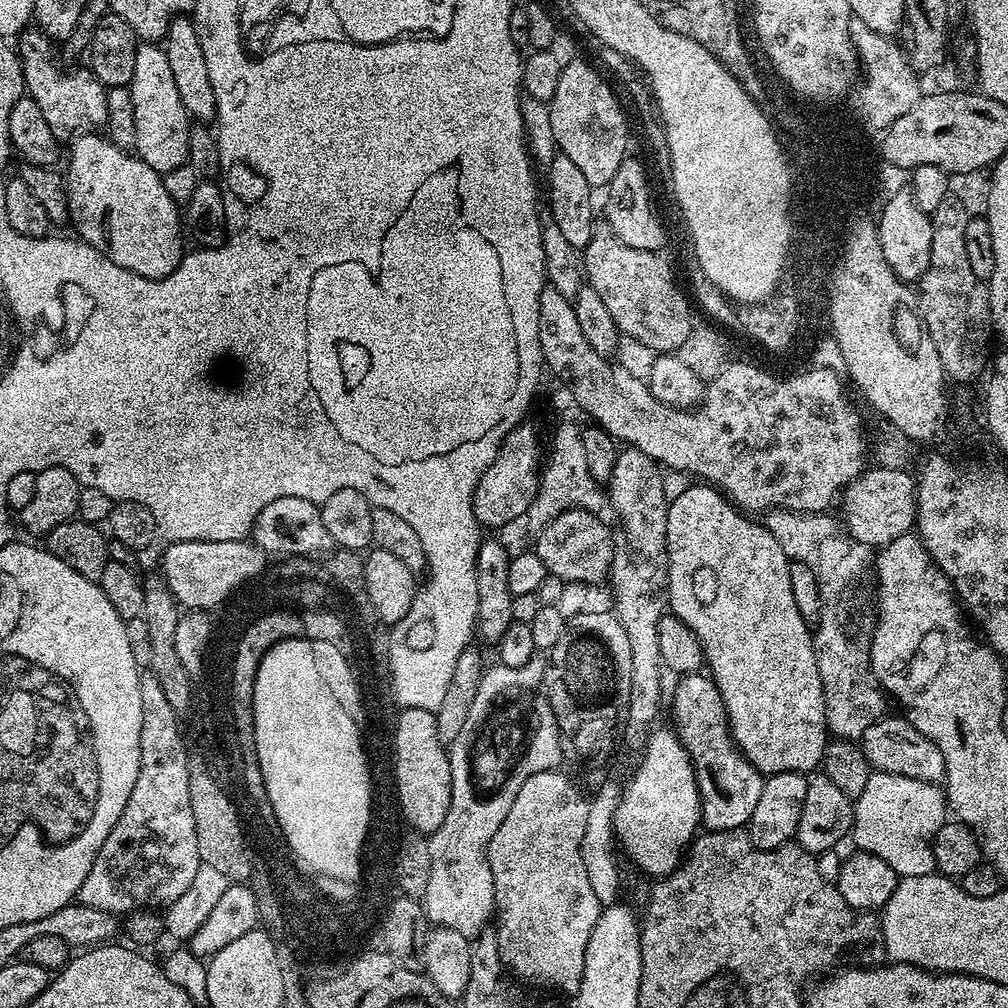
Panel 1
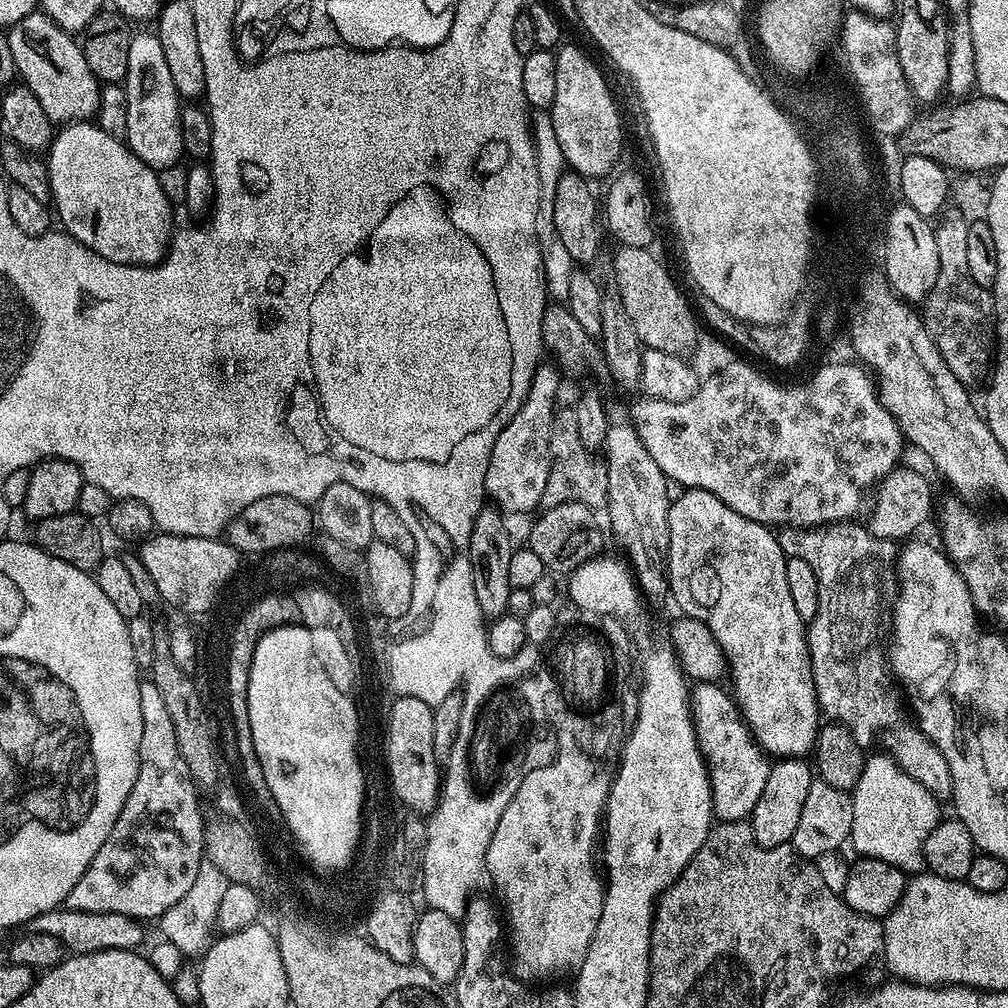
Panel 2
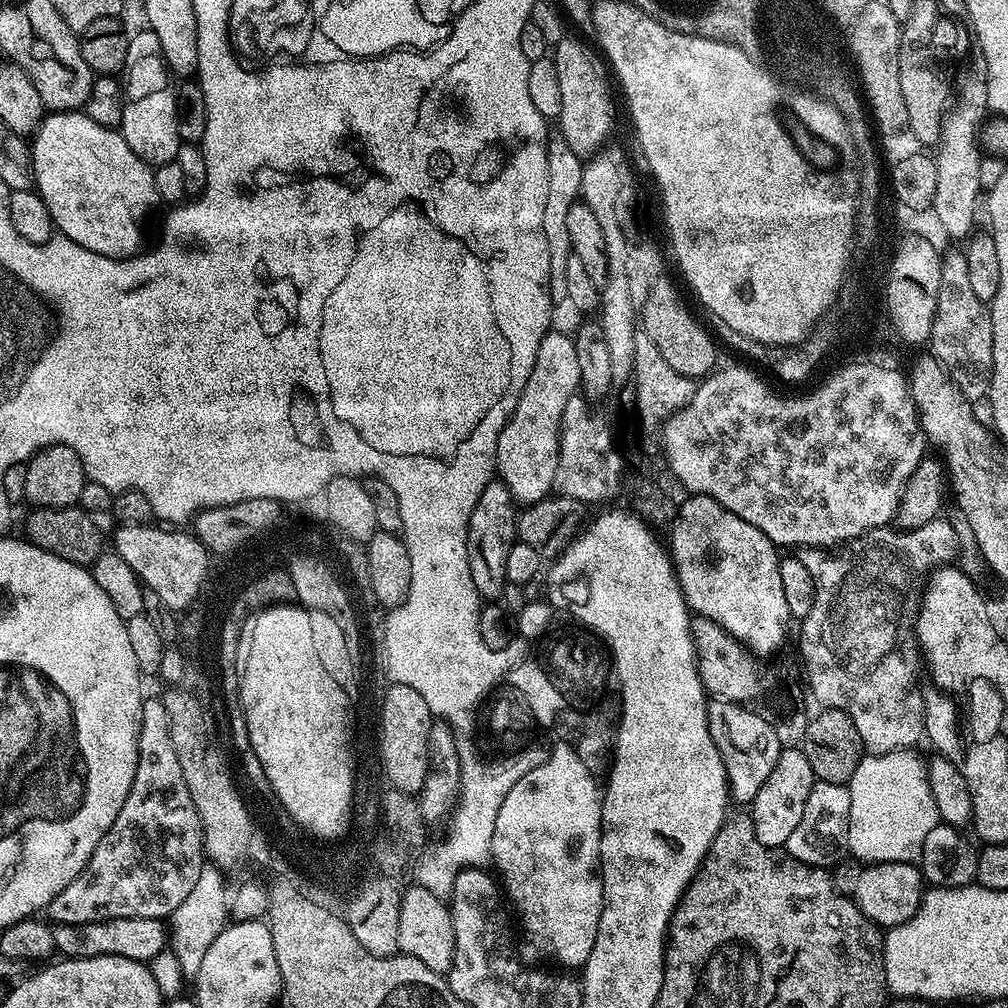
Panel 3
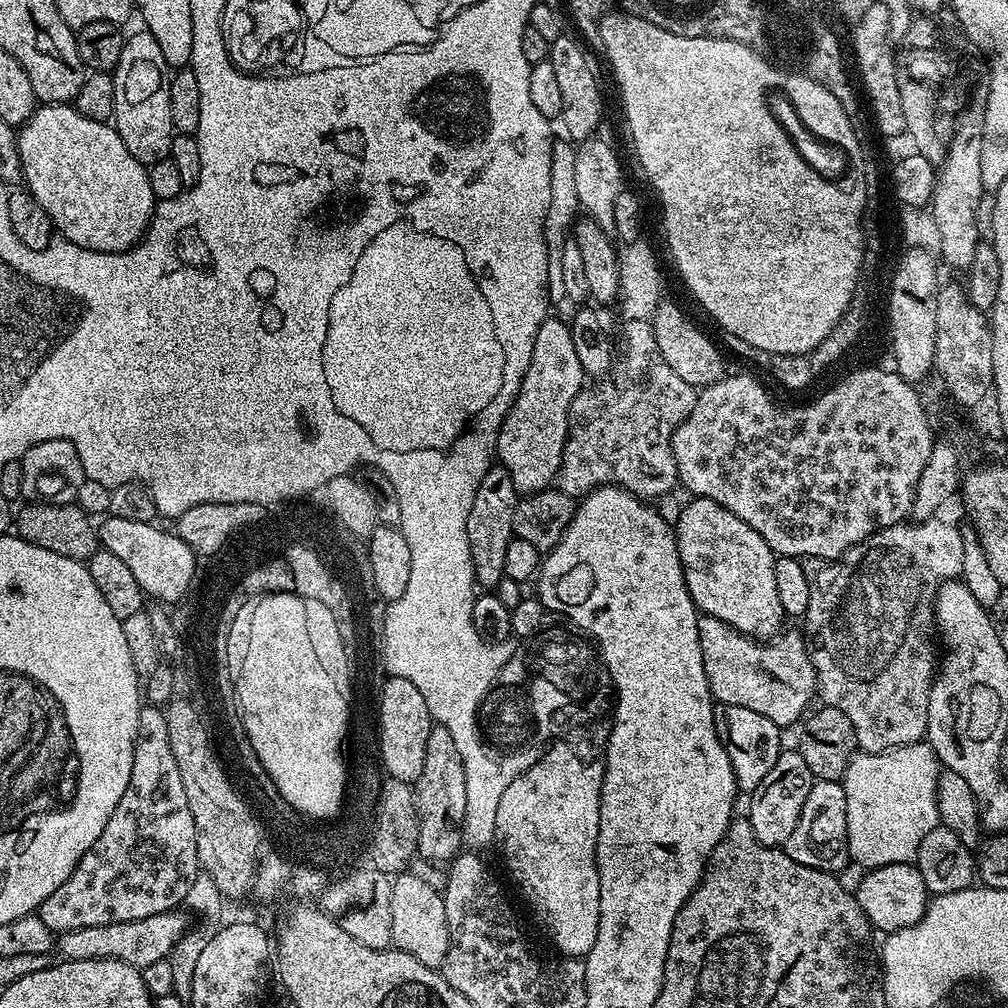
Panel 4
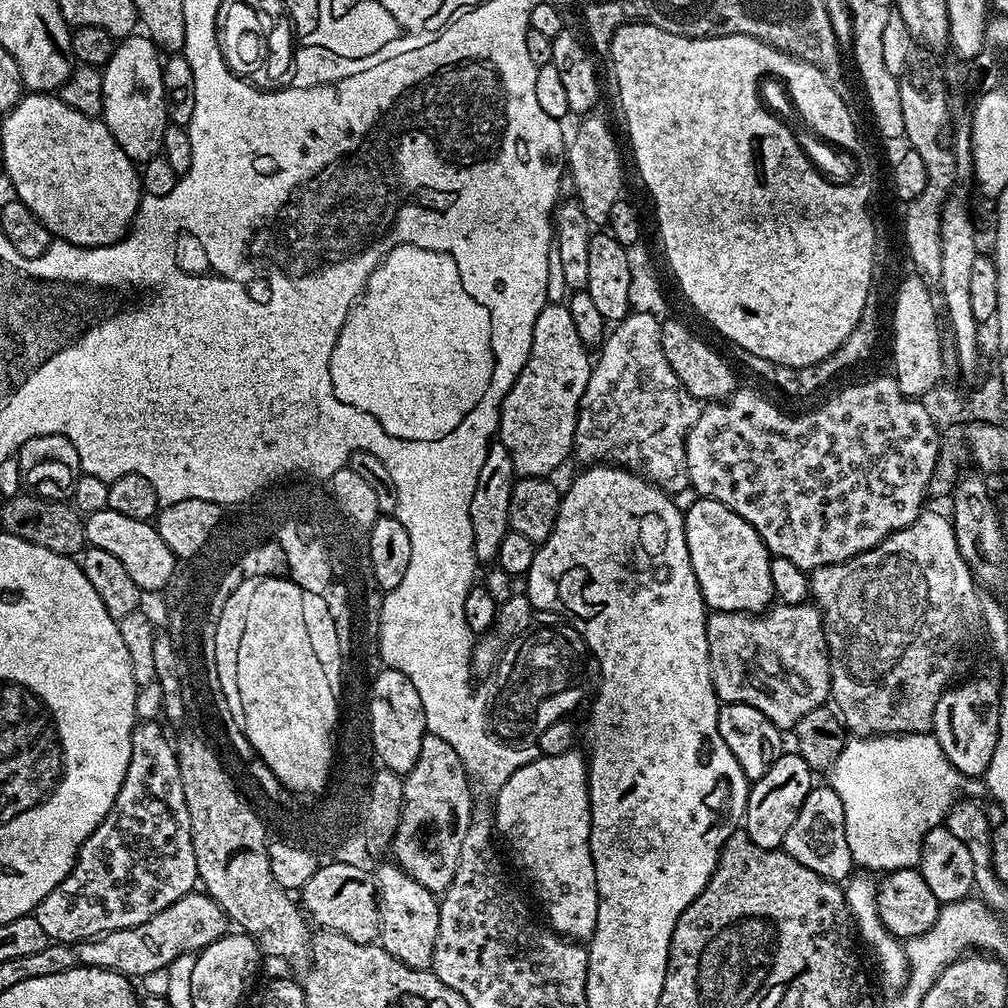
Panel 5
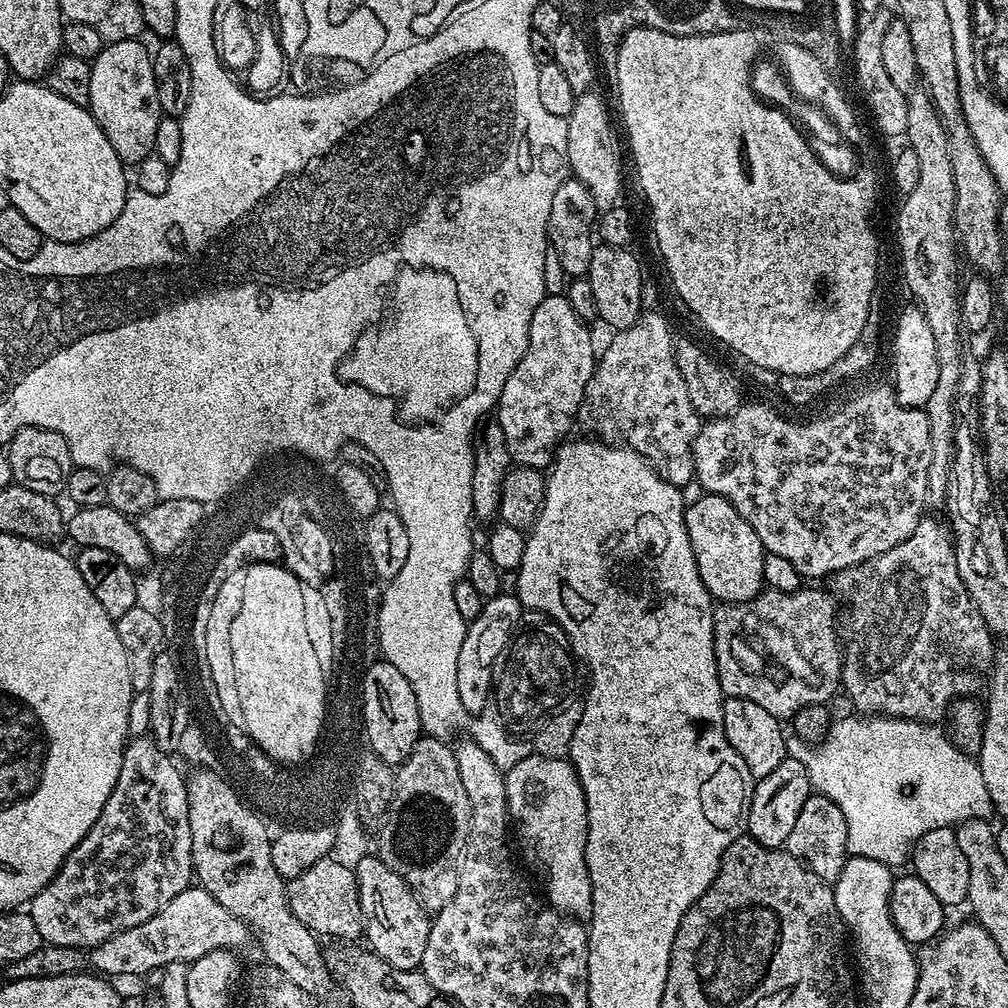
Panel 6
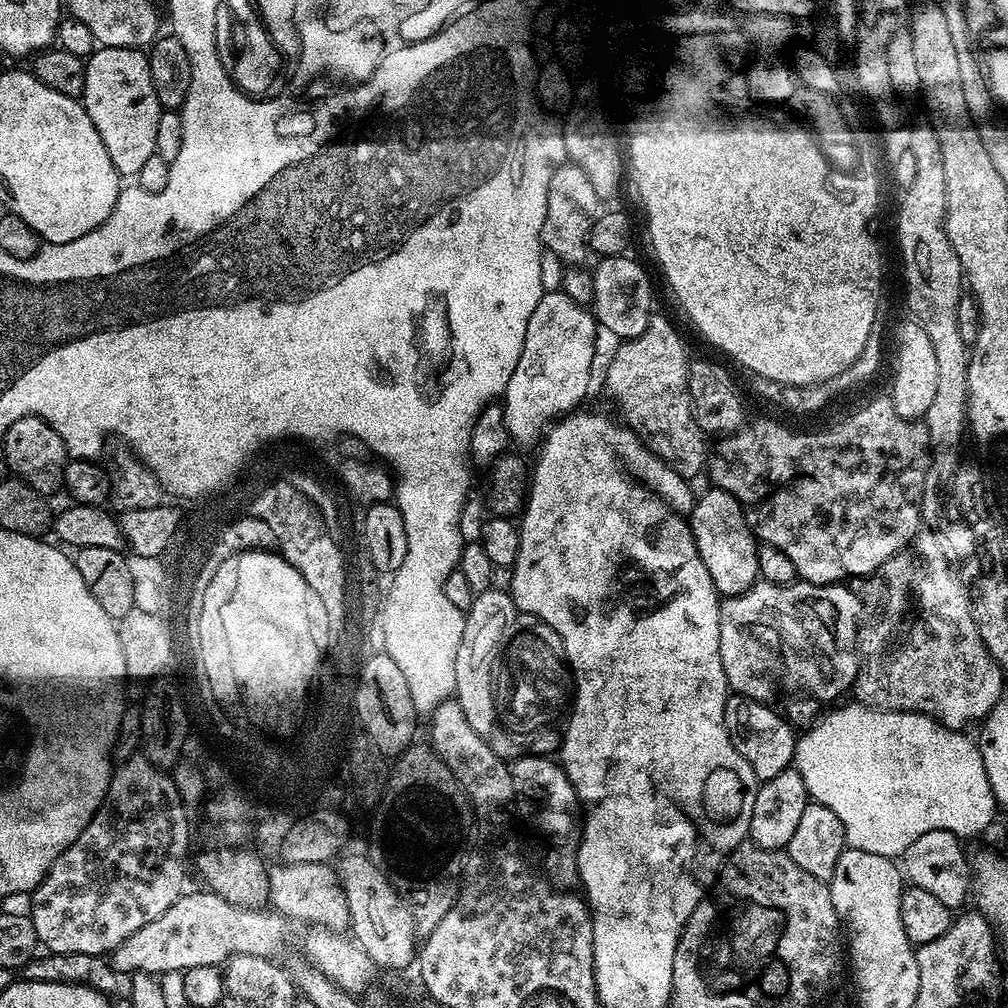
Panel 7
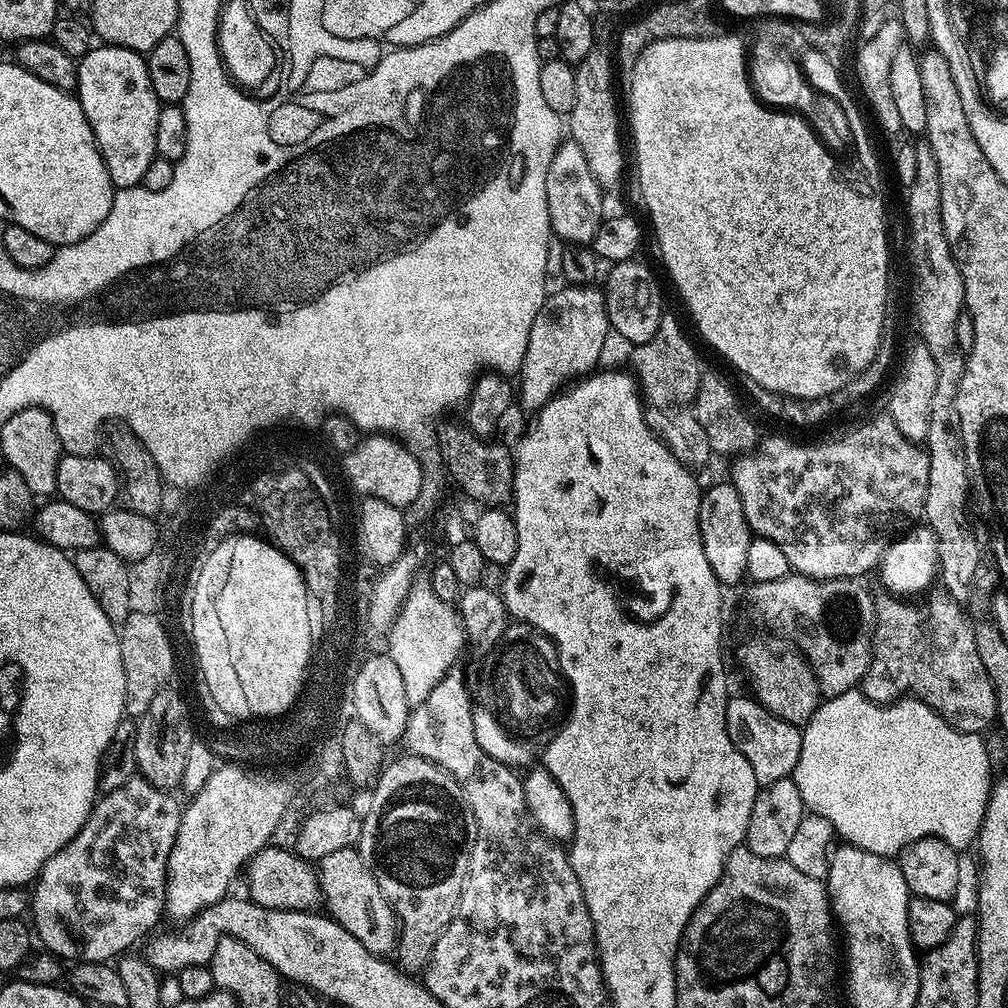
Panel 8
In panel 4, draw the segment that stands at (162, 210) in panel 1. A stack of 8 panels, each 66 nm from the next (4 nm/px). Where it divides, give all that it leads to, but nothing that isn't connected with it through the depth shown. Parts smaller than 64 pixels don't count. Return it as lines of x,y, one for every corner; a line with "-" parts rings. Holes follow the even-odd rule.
45,104
37,107
36,113
28,119
28,123
19,129
16,145
20,151
23,187
36,199
38,206
42,206
42,210
46,210
46,214
52,220
53,229
63,239
95,252
128,252
141,243
144,233
148,231
148,222
152,218
158,201
150,190
148,168
142,162
138,162
138,158
134,158
134,154
130,154
130,150
126,150
126,142
122,142
122,138
116,133
115,127
111,123
94,122
68,104

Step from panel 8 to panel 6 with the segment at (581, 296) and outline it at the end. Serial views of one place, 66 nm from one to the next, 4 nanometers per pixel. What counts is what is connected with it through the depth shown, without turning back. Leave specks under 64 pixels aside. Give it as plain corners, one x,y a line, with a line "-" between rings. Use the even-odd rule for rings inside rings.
564,294
545,295
544,300
538,302
538,310
534,310
534,318
530,318
530,338
526,346
526,354
522,354
518,366
514,366
510,378
506,378
506,386
502,386
500,402
494,409
495,423
500,424
502,434
506,434
506,450
510,450
513,465
544,470
556,459
557,448
565,443
572,423
575,420
577,423
581,415
584,391
596,368
596,361
589,325
580,320

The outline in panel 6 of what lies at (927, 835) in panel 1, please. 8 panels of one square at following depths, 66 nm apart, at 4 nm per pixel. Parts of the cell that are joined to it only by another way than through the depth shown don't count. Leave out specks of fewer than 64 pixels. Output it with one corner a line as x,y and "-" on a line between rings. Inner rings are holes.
851,715
845,720
837,719
829,728
827,736
815,746
809,747
803,740
795,738
789,739
786,744
787,755
806,766
813,789
826,798
832,799
842,810
842,814
845,815
846,830
848,831
848,852
851,855
874,858
874,862
897,866
896,864
902,863
903,860
905,863
909,859
912,847
918,842
918,838
922,838
922,834
930,834
930,830
938,830
939,828
952,828
968,819
988,818
993,815
992,799
990,794
986,794
986,782
982,782
982,770
979,763
969,753
962,751
943,727
935,724
919,724
916,720
897,720
894,716

